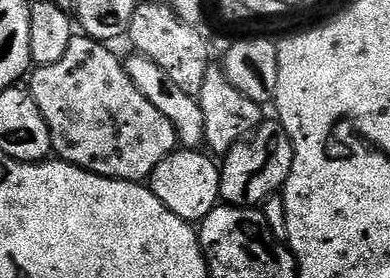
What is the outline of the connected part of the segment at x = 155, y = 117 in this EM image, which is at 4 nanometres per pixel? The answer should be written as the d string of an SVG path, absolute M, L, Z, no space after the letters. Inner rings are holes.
M76 36L68 44L68 52L60 56L54 64L37 67L33 71L34 86L32 93L42 110L51 131L58 134L70 145L75 159L86 164L103 162L105 173L111 178L120 178L131 182L142 182L150 175L169 154L180 146L180 135L168 116L156 108L153 97L141 94L139 83L133 82L128 76L123 59L117 58L109 50L105 41L89 36Z

